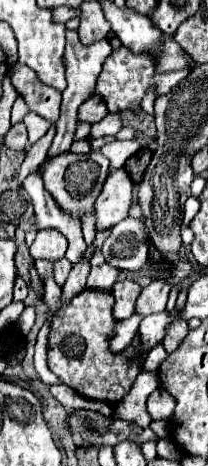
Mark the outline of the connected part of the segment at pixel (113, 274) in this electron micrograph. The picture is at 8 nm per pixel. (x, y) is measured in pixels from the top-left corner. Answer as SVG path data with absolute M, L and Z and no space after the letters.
M104 263L100 267L92 267L86 287L88 289L106 289L106 291L110 291L114 287L118 275L120 275L120 269L110 267L108 263Z

